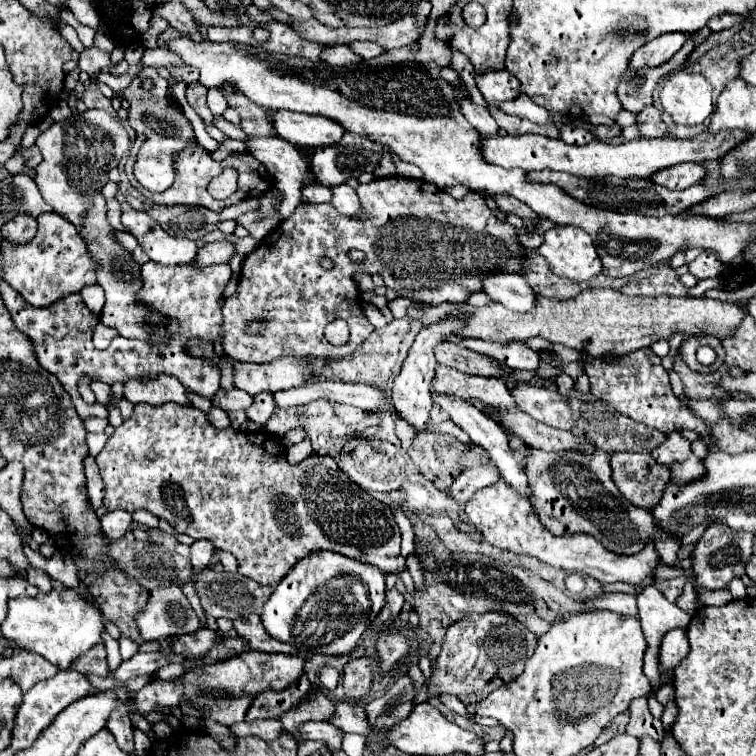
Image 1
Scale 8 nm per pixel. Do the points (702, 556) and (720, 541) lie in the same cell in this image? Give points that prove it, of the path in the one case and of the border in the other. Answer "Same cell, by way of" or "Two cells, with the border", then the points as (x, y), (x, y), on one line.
Same cell, by way of (709, 549)

